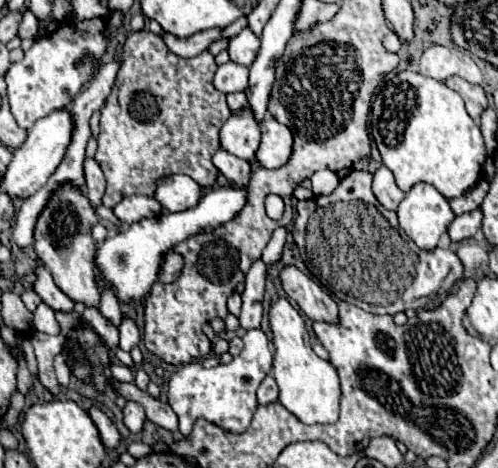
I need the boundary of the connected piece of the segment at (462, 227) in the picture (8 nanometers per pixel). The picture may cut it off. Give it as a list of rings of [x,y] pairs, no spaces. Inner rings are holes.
[[[474,209],[470,213],[458,215],[450,227],[448,227],[448,235],[452,241],[462,241],[462,239],[470,239],[474,237],[474,233],[482,227],[482,211]]]

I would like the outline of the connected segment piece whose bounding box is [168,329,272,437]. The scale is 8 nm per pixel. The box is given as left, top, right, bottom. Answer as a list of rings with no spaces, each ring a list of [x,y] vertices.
[[[250,329],[244,335],[244,349],[238,357],[234,357],[228,365],[218,365],[212,369],[202,367],[202,363],[194,361],[178,369],[170,377],[168,385],[168,405],[180,419],[180,433],[190,437],[194,421],[198,417],[208,419],[210,423],[222,427],[230,433],[244,433],[250,427],[252,415],[258,409],[256,389],[262,379],[268,375],[272,367],[272,343],[264,335],[262,329]]]

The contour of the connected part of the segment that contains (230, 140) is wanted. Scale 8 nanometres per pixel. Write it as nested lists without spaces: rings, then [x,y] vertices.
[[[244,107],[238,113],[232,113],[230,119],[220,129],[220,145],[234,153],[236,157],[242,157],[250,161],[260,145],[260,123],[256,121],[250,107]]]

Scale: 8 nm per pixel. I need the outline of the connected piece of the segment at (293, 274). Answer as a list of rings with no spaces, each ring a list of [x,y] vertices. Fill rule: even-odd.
[[[284,267],[280,279],[288,297],[298,303],[310,321],[324,321],[332,325],[338,323],[338,305],[314,279],[296,267]]]

